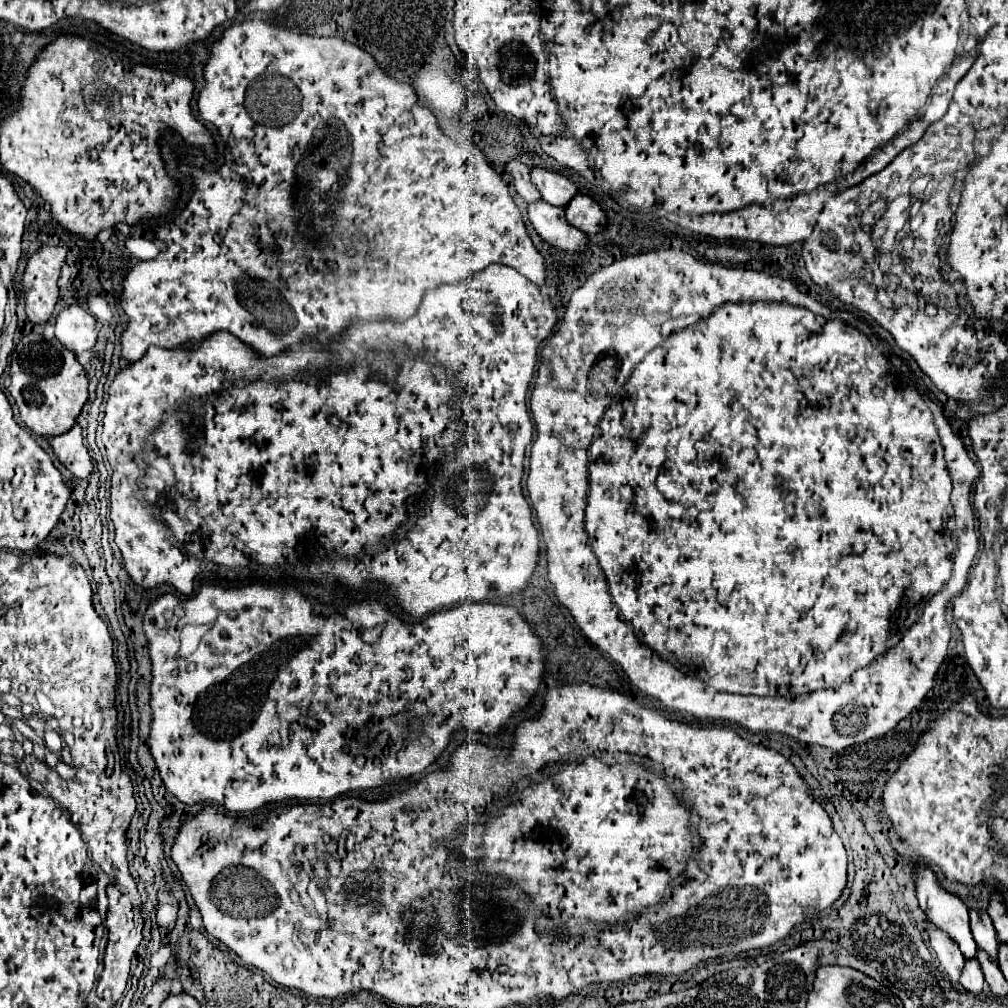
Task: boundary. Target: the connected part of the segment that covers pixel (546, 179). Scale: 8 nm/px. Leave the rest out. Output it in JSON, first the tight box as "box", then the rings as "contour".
{"box":[531,167,577,207],"contour":[[[535,167],[531,169],[531,179],[549,205],[567,207],[567,203],[577,195],[577,185],[559,173]]]}

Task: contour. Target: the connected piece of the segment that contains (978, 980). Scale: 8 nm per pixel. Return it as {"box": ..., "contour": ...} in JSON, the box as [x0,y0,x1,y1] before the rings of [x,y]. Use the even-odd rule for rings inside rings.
{"box":[961,959,985,995],"contour":[[[965,959],[965,965],[963,965],[963,971],[961,971],[961,985],[979,995],[983,991],[983,985],[985,985],[985,979],[983,979],[983,971],[979,967],[979,961],[977,959]]]}

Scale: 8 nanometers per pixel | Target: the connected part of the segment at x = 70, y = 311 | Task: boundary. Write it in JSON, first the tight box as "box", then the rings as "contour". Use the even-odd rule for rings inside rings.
{"box":[55,305,97,353],"contour":[[[71,305],[57,315],[55,337],[73,353],[87,351],[97,341],[95,317],[91,317],[83,307]]]}

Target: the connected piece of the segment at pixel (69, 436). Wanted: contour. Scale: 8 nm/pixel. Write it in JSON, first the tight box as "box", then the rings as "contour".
{"box":[49,423,93,479],"contour":[[[75,423],[67,433],[55,435],[49,439],[53,453],[57,459],[79,479],[87,479],[89,473],[93,471],[93,461],[89,457],[87,447],[83,445],[81,437],[81,427]]]}

